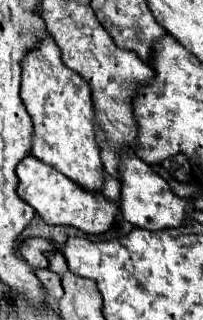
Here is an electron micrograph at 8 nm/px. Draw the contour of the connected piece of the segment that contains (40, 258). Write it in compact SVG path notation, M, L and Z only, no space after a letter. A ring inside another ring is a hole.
M40 236L36 238L26 238L20 246L18 246L22 258L30 264L34 269L46 268L48 260L44 256L44 252L58 252L56 244L52 240L44 240Z

